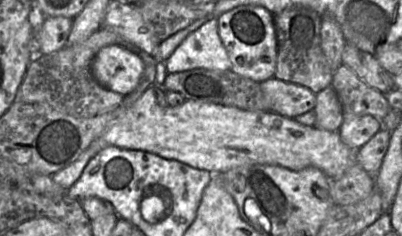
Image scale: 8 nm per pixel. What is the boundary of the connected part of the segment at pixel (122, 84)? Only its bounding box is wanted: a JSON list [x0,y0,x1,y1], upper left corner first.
[92,44,144,96]

